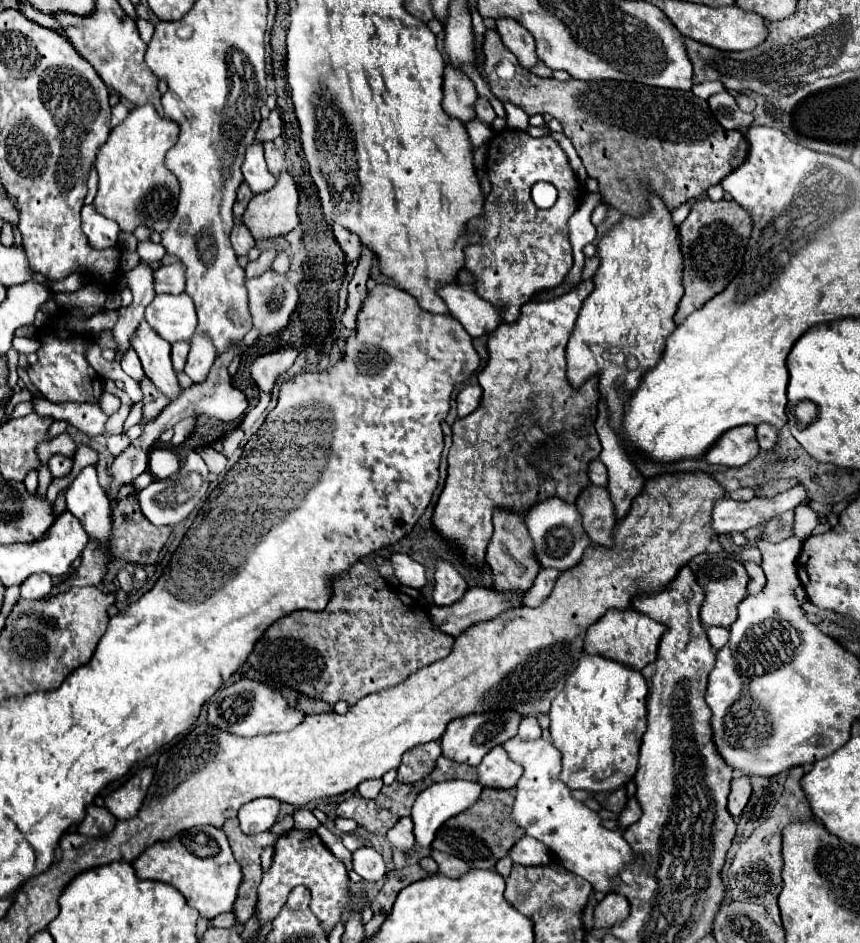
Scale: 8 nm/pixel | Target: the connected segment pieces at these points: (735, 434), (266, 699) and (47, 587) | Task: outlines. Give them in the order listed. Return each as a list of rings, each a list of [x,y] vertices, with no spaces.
[[[743,425],[729,429],[719,437],[719,441],[705,453],[705,463],[709,465],[725,465],[725,467],[741,467],[749,463],[759,451],[755,439],[755,427]]]
[[[241,679],[229,687],[223,687],[211,701],[209,701],[209,725],[217,727],[219,731],[227,731],[233,735],[261,735],[261,733],[277,733],[277,731],[291,731],[303,721],[303,713],[295,707],[289,707],[281,693],[261,685],[257,681]]]
[[[37,573],[27,577],[27,581],[23,581],[21,585],[21,597],[23,599],[41,599],[45,595],[49,595],[53,589],[53,579],[47,573]]]

